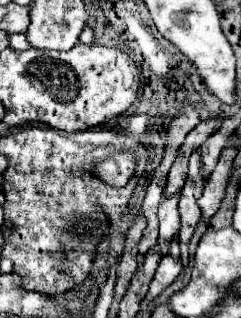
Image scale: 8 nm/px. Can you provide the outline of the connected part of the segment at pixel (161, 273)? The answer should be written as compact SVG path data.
M175 241L175 243L171 243L171 247L169 247L169 255L165 255L165 257L161 259L161 263L159 263L159 267L157 267L157 271L155 271L155 277L153 277L151 285L149 285L147 299L153 301L155 297L159 297L161 291L175 281L175 277L181 273L181 269L183 269L183 265L181 265L181 261L179 261L179 243Z

